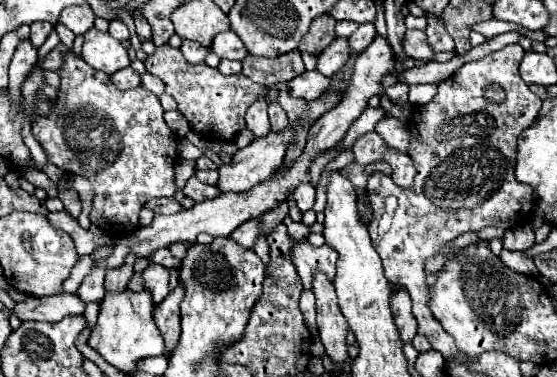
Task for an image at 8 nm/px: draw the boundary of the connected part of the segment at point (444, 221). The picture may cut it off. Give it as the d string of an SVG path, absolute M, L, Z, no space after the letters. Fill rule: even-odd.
M507 45L501 51L495 51L479 61L463 65L457 73L453 73L449 79L439 83L437 95L427 103L413 111L411 117L411 145L409 155L415 163L415 181L413 187L399 187L393 181L389 181L389 175L385 173L373 173L367 185L367 197L373 207L373 221L369 223L369 233L373 247L377 249L385 277L391 283L401 283L407 287L411 299L413 299L413 315L419 323L419 333L423 333L435 351L443 353L443 357L455 359L457 347L453 343L453 337L445 333L441 323L433 319L433 313L429 311L429 291L431 287L425 281L425 261L429 257L435 257L449 241L455 237L467 233L467 231L481 231L485 227L507 227L513 229L519 225L525 217L533 213L533 187L527 183L517 183L515 179L515 153L517 153L517 139L525 127L529 127L541 109L541 99L531 93L527 83L519 75L519 63L523 59L525 51L521 45ZM489 87L503 87L505 101L493 103L485 99L485 91ZM491 219L501 219L503 223L511 225L489 225Z

